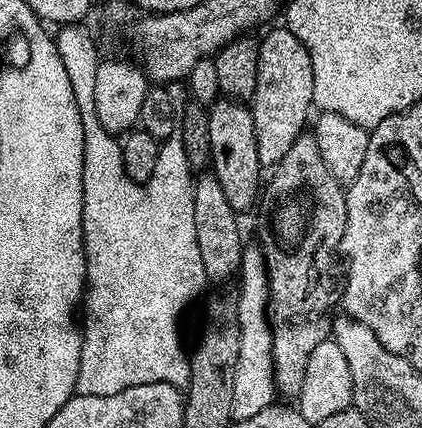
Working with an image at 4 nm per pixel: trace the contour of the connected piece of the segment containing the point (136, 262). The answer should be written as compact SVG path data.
M91 100L81 105L81 127L83 128L83 250L87 260L87 288L81 302L81 367L77 371L75 393L81 395L113 395L117 391L125 391L125 387L133 387L141 383L169 383L180 387L186 386L191 377L191 363L188 350L183 350L183 341L179 338L179 316L187 309L187 304L208 284L204 264L201 261L200 248L197 247L196 228L193 227L194 184L193 170L185 155L185 147L178 135L167 138L159 146L157 167L153 167L153 175L145 182L130 181L125 175L121 163L120 142L112 134L101 127L97 119L97 111Z

